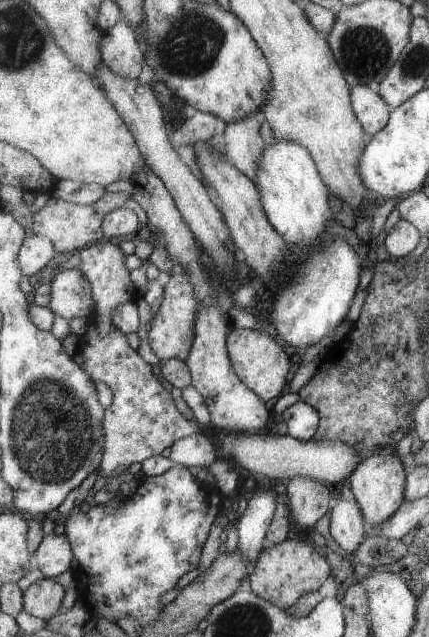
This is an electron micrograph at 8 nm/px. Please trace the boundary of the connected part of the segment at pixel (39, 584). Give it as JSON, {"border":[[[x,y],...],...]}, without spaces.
{"border":[[[43,578],[33,582],[24,591],[24,610],[36,618],[51,619],[59,613],[65,599],[63,585],[52,578]]]}

